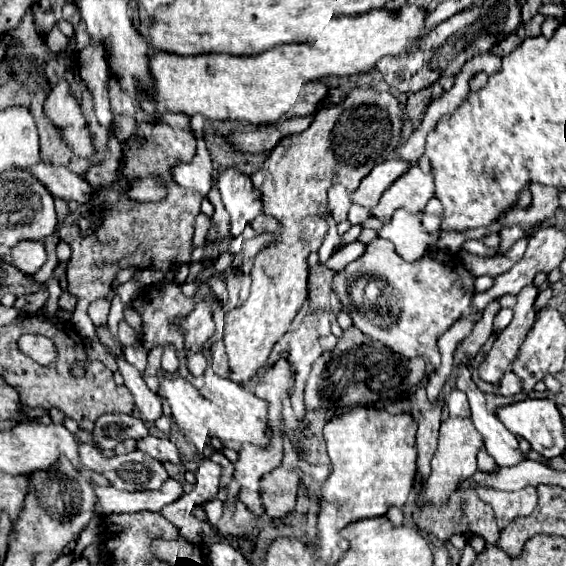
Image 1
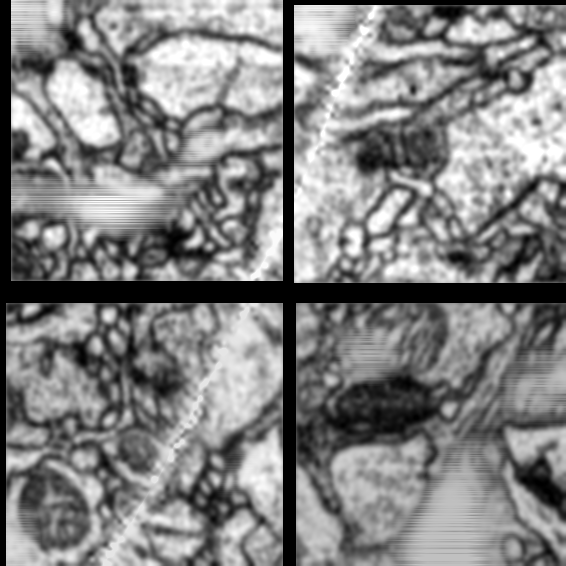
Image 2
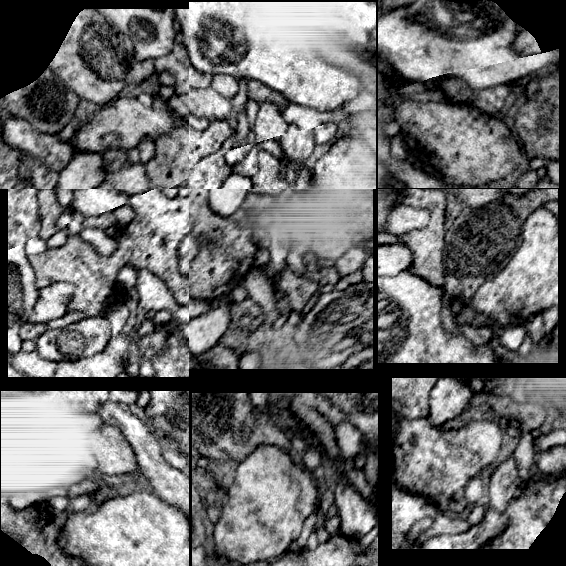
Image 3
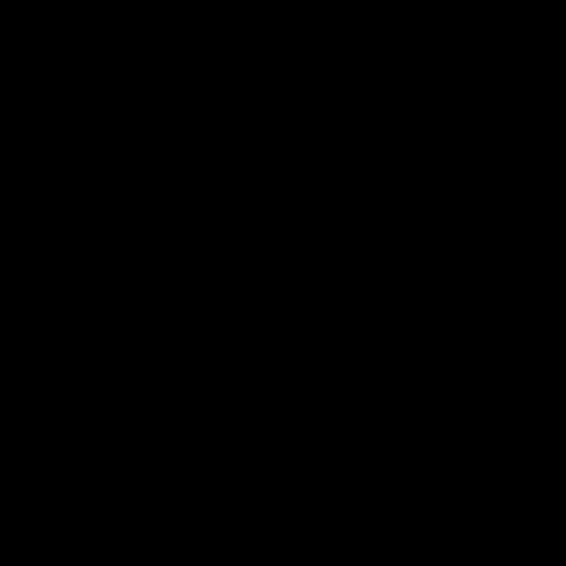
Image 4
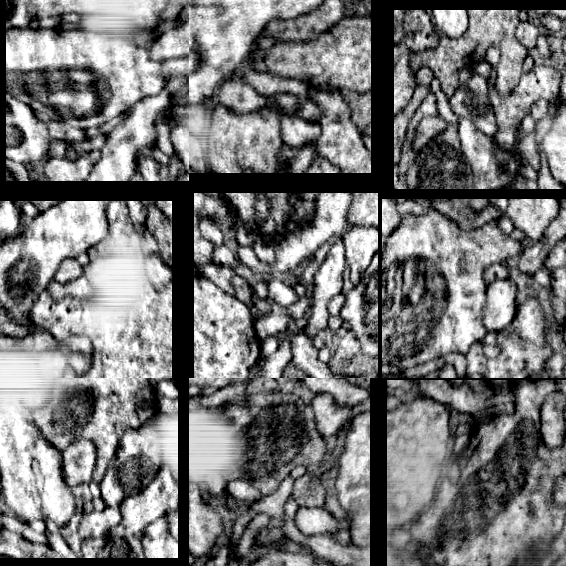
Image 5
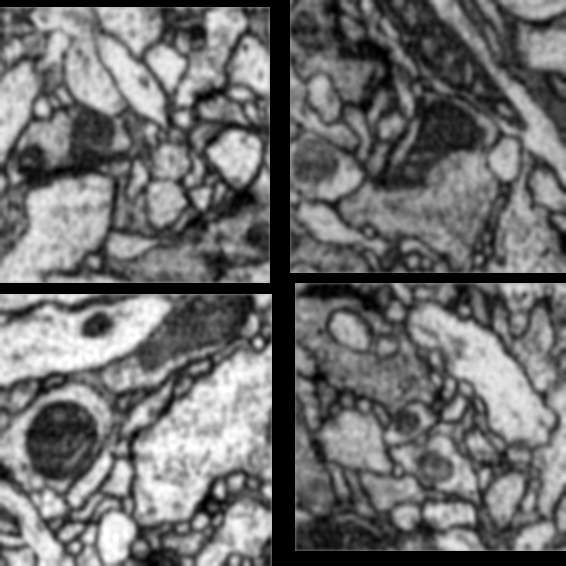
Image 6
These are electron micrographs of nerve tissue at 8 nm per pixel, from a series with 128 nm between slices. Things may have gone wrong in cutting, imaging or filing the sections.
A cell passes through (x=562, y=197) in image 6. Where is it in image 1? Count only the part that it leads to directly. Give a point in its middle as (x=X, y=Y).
(x=236, y=190)

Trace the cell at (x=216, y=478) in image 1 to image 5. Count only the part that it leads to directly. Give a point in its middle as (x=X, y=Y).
(x=93, y=525)

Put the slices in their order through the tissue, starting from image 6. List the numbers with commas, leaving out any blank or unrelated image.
6, 1, 2, 3, 5

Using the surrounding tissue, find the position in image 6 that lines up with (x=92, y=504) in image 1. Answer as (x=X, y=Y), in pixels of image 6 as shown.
(x=390, y=499)

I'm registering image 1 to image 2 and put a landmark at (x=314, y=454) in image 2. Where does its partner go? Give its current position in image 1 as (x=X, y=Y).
(x=310, y=417)

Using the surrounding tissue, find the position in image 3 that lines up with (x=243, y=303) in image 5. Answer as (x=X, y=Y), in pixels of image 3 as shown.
(x=258, y=238)

